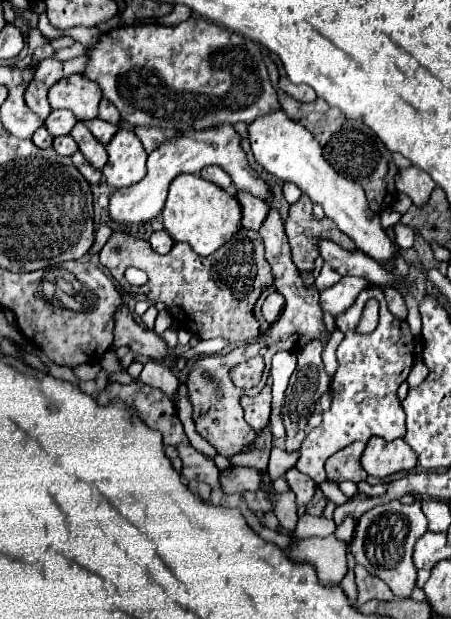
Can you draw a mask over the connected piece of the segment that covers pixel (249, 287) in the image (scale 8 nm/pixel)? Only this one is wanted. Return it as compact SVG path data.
M240 229L232 241L214 251L208 257L200 257L192 247L178 243L170 253L154 253L148 241L132 237L128 231L116 231L110 235L100 251L100 261L110 269L112 277L120 285L128 285L124 279L126 267L140 267L148 273L148 283L136 287L136 293L146 295L152 301L166 303L172 319L200 339L224 337L230 345L252 341L260 335L258 319L252 313L262 289L272 285L270 265L264 259L262 237L256 231Z

